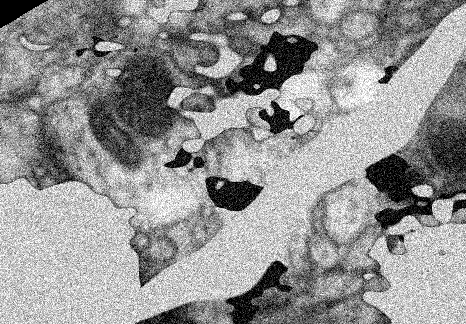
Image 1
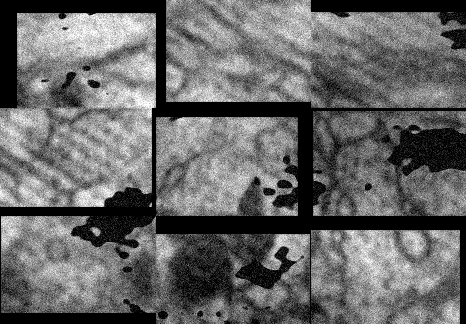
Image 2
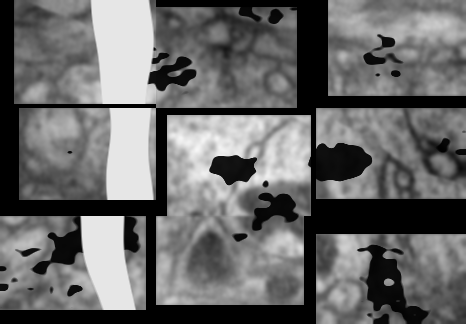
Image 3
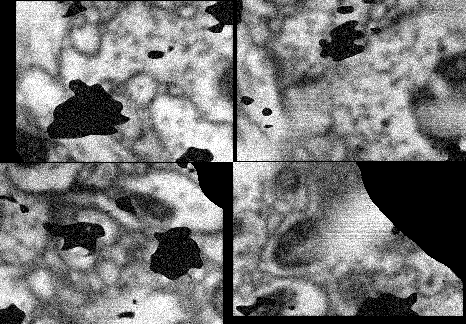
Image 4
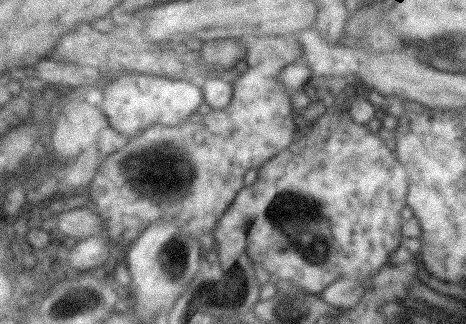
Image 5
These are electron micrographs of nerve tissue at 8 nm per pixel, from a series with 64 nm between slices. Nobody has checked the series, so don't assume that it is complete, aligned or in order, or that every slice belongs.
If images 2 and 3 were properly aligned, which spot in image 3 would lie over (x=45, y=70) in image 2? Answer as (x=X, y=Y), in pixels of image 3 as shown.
(x=37, y=74)

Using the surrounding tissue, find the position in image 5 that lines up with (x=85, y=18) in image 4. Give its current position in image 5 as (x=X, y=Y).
(x=308, y=92)

